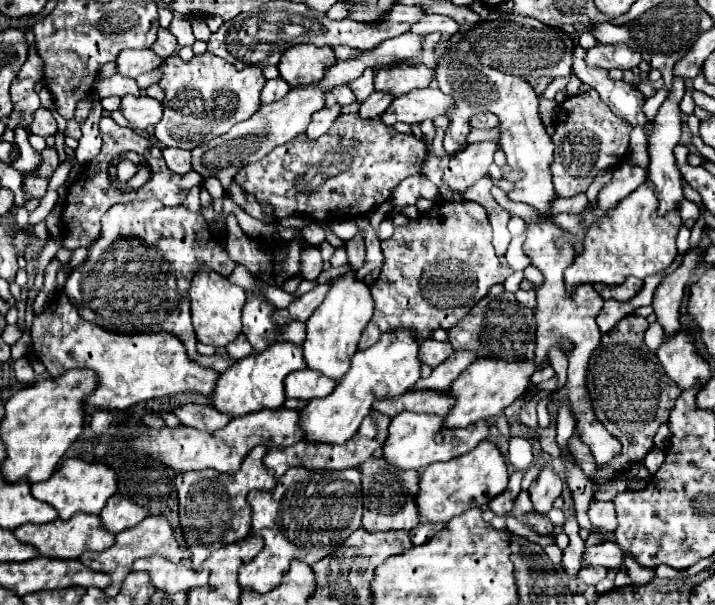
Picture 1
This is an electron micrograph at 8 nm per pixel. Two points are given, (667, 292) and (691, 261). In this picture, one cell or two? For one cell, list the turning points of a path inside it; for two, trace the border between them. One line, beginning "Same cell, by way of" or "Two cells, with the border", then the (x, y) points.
Same cell, by way of (678, 278)

